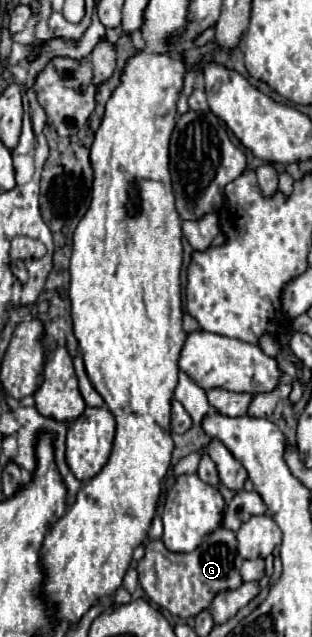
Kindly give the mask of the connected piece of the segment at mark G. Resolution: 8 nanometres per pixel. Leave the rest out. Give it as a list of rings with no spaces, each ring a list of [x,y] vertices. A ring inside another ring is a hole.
[[[217,528],[207,536],[195,552],[175,554],[165,548],[161,540],[151,540],[145,546],[145,556],[139,560],[139,584],[157,606],[169,610],[181,620],[197,616],[211,606],[211,600],[227,590],[235,590],[243,584],[239,570],[243,558],[237,554],[237,538],[227,528]]]

